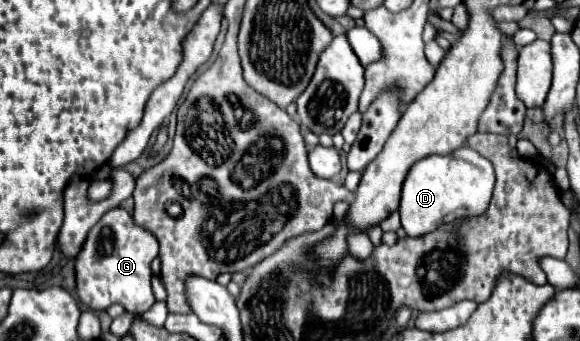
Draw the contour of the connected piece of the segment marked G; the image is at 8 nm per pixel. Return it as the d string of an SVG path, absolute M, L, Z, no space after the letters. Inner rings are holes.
M124 208L108 210L88 232L74 262L76 294L80 302L92 310L106 310L112 304L122 304L130 314L142 316L156 302L150 288L150 262L156 256L156 238L152 238L142 226L136 226L130 212Z

